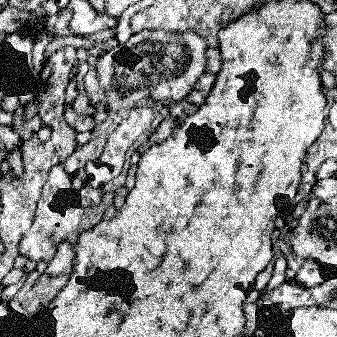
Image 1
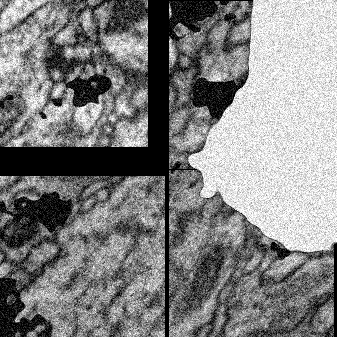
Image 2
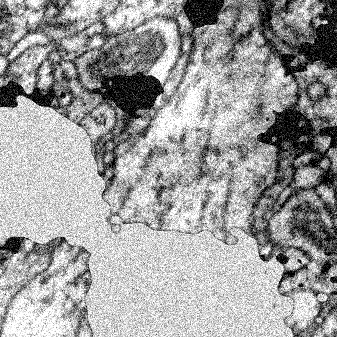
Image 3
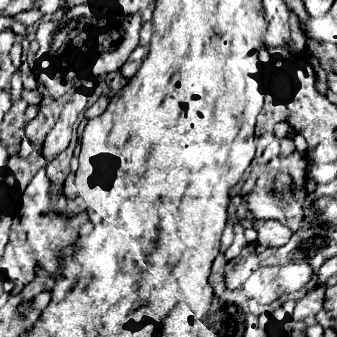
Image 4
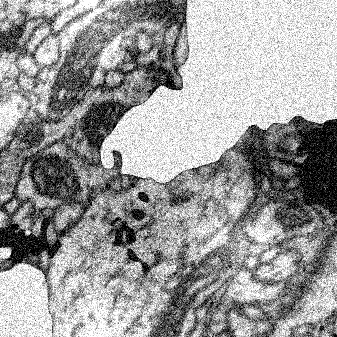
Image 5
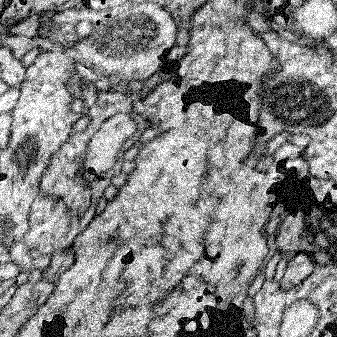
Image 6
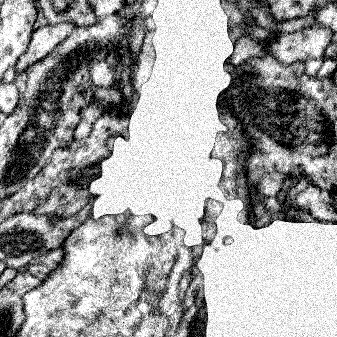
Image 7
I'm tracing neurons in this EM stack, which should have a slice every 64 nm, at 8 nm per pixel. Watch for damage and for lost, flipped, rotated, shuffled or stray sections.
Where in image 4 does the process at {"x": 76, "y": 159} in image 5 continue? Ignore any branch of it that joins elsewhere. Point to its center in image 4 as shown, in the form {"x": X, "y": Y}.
{"x": 39, "y": 236}

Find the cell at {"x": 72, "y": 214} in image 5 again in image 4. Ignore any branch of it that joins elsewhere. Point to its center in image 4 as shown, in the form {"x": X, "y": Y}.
{"x": 43, "y": 283}

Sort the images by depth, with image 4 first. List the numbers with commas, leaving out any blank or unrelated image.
4, 1, 3, 6, 2, 7, 5

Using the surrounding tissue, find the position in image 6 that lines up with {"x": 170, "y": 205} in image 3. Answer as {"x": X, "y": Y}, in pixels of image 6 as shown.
{"x": 189, "y": 217}

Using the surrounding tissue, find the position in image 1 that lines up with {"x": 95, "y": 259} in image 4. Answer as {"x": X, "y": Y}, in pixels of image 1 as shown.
{"x": 113, "y": 245}

